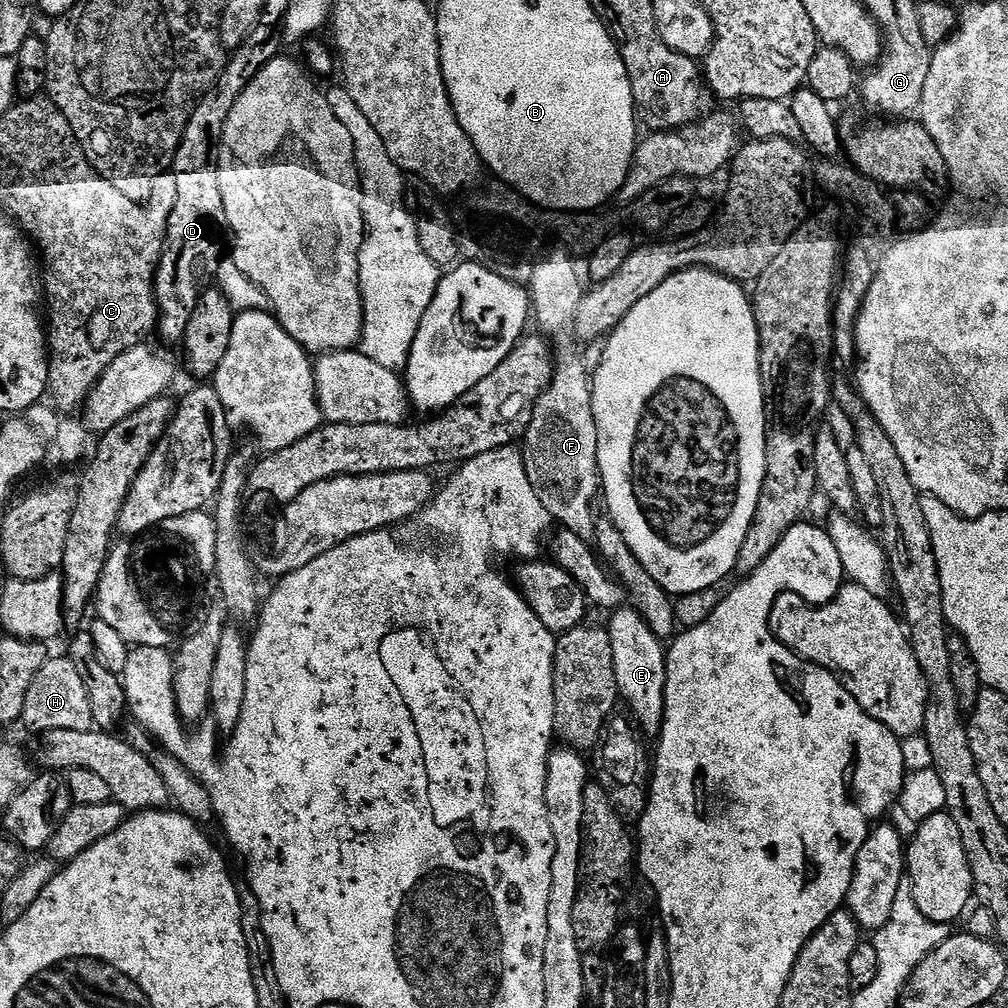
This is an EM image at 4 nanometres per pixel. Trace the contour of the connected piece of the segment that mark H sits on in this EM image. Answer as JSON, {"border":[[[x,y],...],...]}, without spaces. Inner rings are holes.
{"border":[[[53,655],[42,666],[42,670],[34,674],[34,682],[30,682],[30,691],[26,693],[26,706],[22,706],[20,720],[30,731],[37,734],[54,730],[93,731],[94,725],[86,685],[82,682],[75,663],[69,660],[67,655]]]}

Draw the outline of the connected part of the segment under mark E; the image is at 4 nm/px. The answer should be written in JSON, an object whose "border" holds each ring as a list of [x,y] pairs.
{"border":[[[620,606],[615,609],[612,621],[606,624],[608,637],[610,638],[610,650],[612,651],[612,665],[614,666],[614,678],[616,690],[621,701],[628,703],[627,711],[631,719],[635,721],[646,735],[652,738],[659,737],[660,728],[664,725],[664,699],[666,698],[666,678],[668,677],[668,658],[665,645],[660,645],[661,638],[652,630],[647,620],[635,607]]]}

